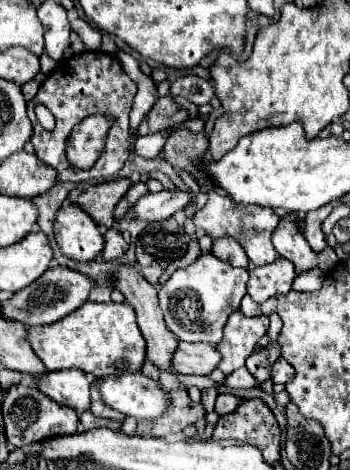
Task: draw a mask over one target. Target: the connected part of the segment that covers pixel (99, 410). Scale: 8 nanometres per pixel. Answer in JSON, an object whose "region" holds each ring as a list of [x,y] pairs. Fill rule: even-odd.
{"region":[[[92,385],[92,407],[90,411],[96,415],[96,417],[106,417],[106,419],[118,419],[118,421],[124,421],[126,415],[120,415],[120,411],[112,411],[108,409],[106,403],[102,403],[100,399],[100,387]]]}

